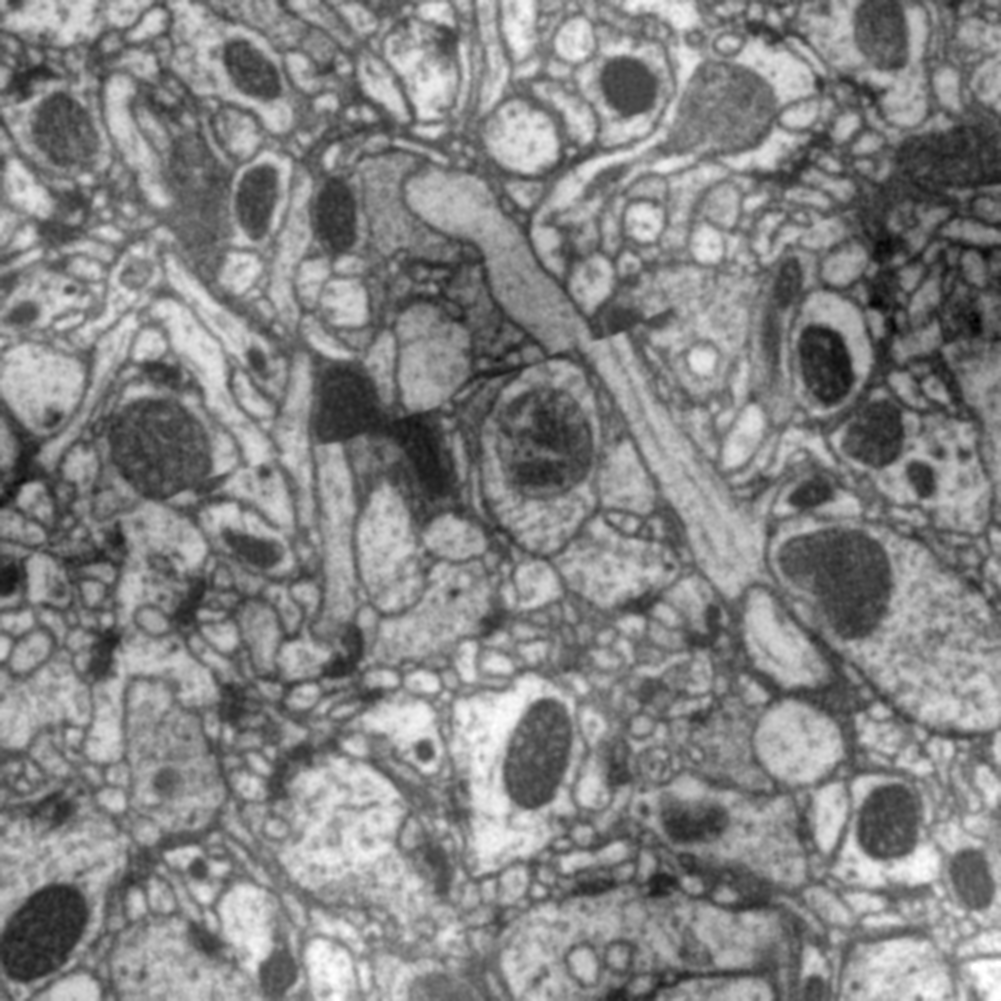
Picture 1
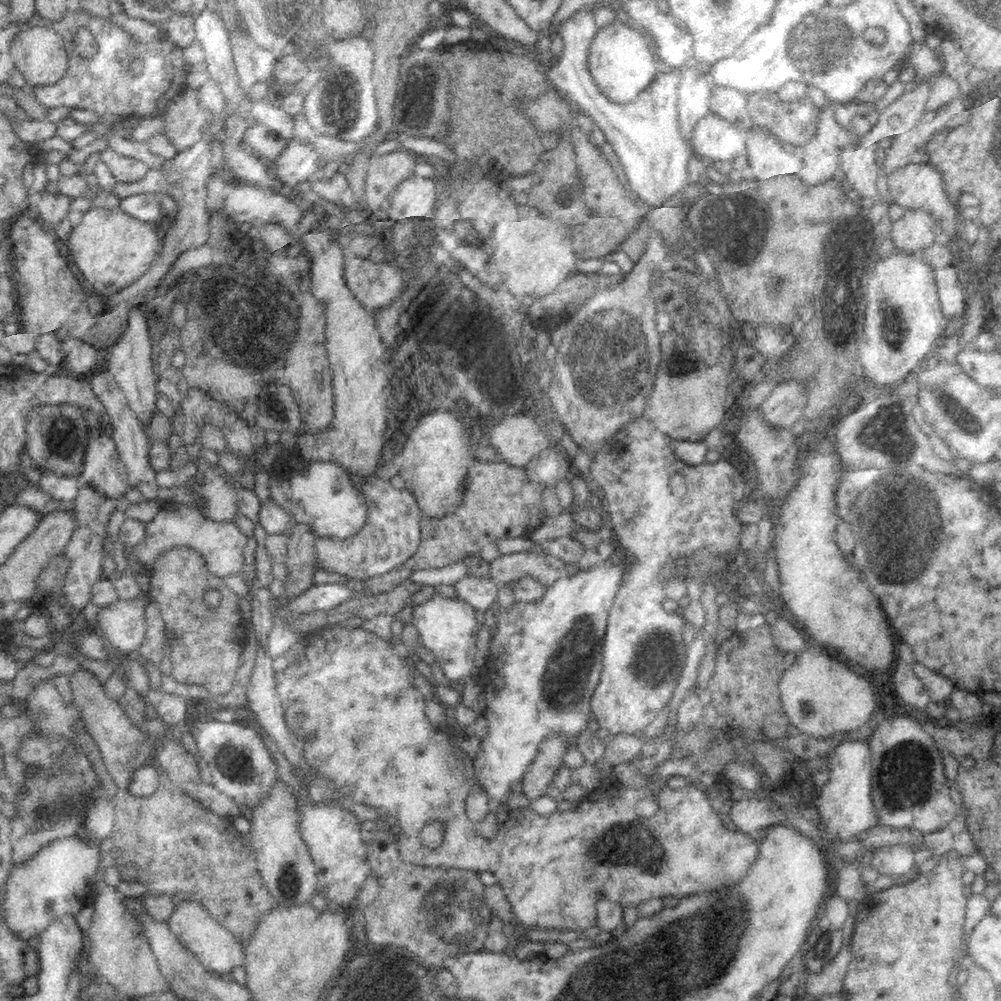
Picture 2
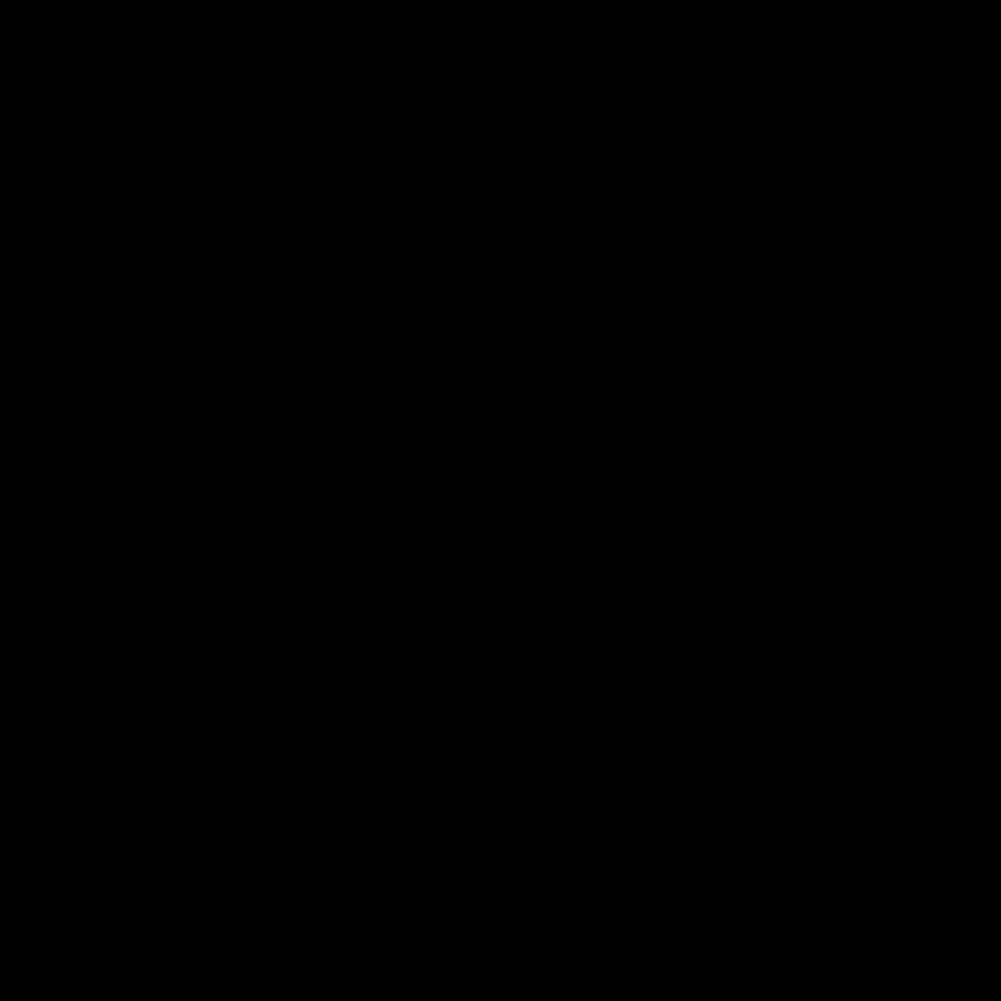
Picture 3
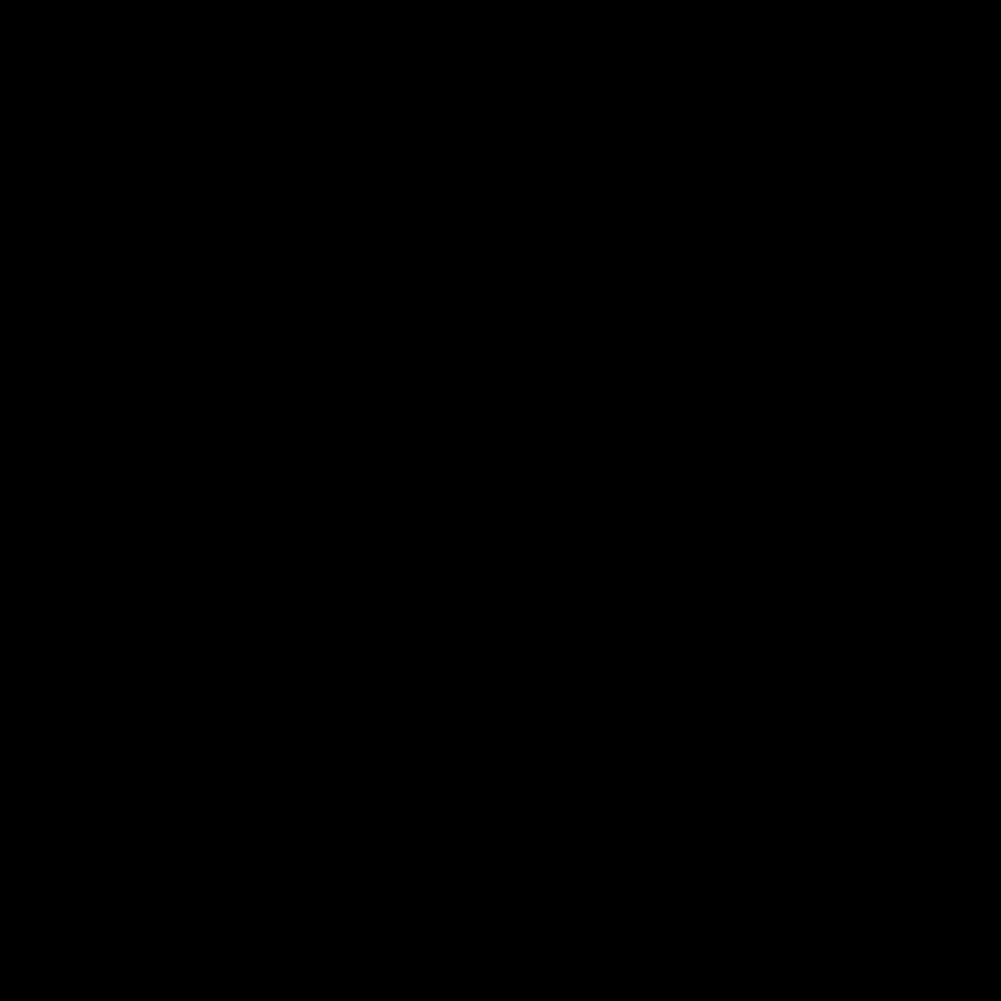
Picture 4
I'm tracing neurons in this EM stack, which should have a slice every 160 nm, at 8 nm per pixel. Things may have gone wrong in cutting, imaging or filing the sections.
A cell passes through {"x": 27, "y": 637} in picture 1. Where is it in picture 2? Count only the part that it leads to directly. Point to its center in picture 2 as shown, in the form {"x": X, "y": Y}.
{"x": 15, "y": 581}

